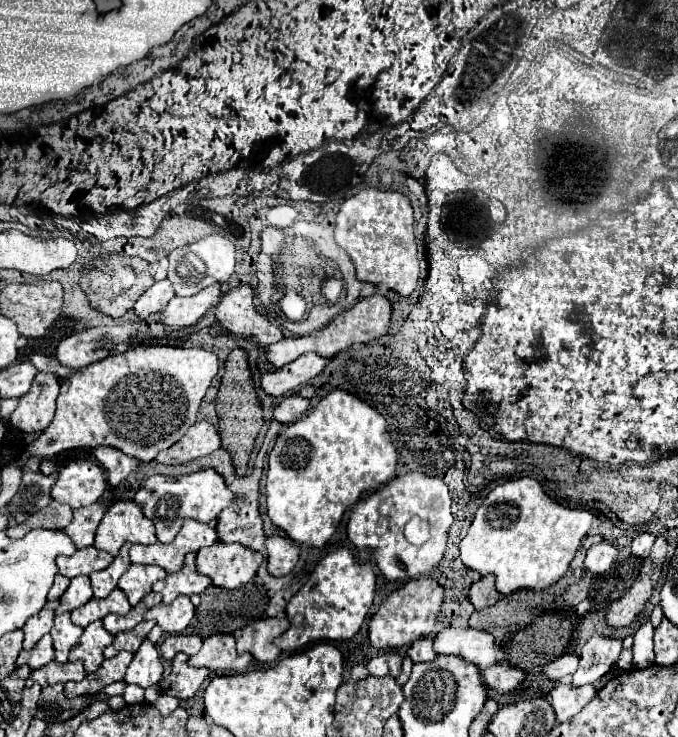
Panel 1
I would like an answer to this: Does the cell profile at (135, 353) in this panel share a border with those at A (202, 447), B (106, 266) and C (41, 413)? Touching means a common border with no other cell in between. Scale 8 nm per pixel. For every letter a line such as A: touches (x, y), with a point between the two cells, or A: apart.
A: touches (174, 443)
B: apart
C: touches (55, 403)

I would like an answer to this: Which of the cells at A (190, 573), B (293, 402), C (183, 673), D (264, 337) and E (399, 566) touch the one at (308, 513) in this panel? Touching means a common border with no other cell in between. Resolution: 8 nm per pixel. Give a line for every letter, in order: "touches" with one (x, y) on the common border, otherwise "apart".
A: apart
B: touches (298, 418)
C: apart
D: apart
E: touches (373, 491)

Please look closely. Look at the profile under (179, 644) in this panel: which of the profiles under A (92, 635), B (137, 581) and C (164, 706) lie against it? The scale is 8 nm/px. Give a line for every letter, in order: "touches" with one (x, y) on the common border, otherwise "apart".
A: apart
B: apart
C: apart

